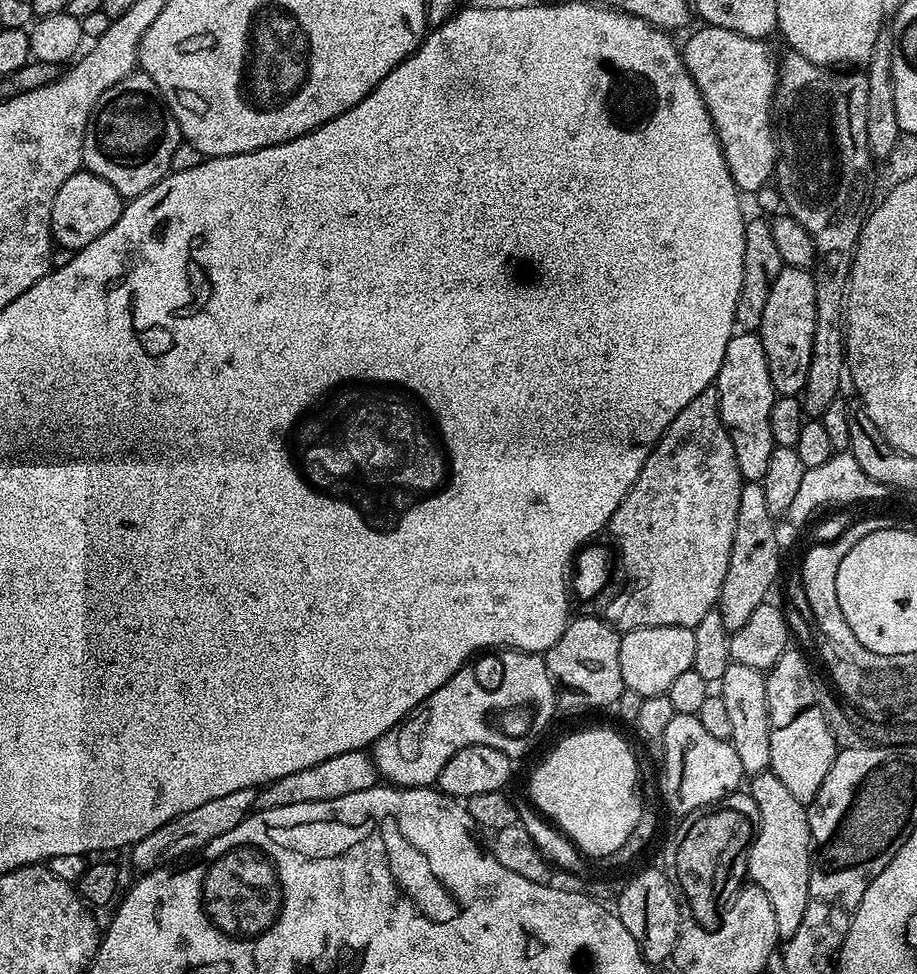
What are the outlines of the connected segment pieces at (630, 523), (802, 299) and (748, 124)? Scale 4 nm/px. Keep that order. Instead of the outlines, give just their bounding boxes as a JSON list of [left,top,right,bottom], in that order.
[[602,387,742,634],[758,267,816,397],[682,26,778,194]]

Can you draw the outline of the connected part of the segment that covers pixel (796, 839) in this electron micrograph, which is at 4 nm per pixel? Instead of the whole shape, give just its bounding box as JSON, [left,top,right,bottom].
[747,771,812,941]

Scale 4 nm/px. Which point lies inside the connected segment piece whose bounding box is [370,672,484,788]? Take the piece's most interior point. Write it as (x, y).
(411, 755)

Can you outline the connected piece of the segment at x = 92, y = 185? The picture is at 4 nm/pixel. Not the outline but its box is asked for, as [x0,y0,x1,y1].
[51,170,124,252]

